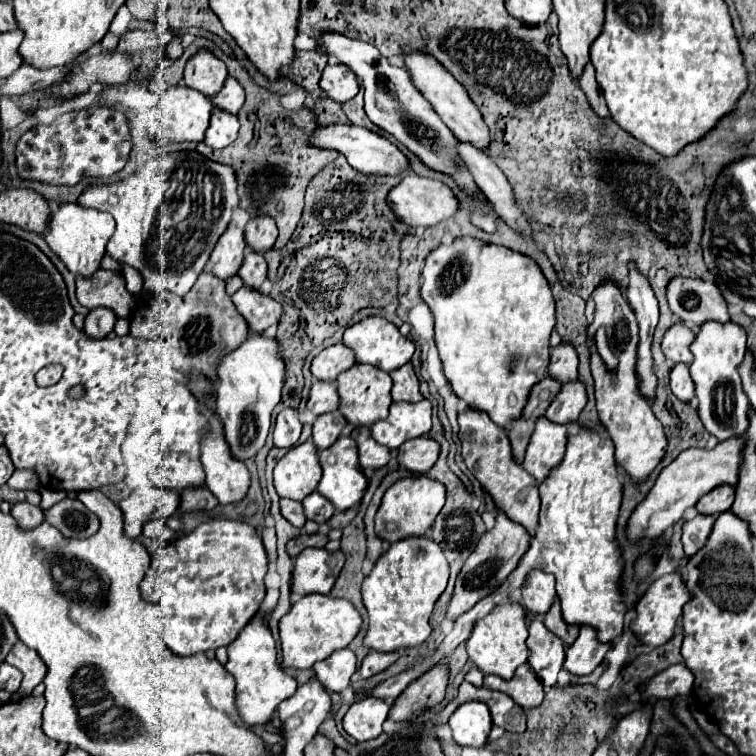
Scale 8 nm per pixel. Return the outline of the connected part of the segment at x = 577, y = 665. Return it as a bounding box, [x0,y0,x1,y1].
[565,626,611,676]

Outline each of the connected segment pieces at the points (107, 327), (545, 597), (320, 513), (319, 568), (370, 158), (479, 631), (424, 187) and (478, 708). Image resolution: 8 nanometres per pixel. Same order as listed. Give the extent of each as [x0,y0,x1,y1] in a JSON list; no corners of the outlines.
[[85,308,115,338],[521,570,555,614],[303,490,335,524],[293,548,345,596],[313,126,411,176],[467,600,529,680],[389,174,459,228],[449,702,493,748]]

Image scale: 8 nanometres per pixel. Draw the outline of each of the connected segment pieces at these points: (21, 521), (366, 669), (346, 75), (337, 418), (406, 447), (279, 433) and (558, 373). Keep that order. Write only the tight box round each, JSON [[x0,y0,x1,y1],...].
[[11,502,43,530],[361,650,403,678],[321,64,359,102],[313,410,347,450],[397,438,439,474],[273,408,301,448],[549,342,579,382]]

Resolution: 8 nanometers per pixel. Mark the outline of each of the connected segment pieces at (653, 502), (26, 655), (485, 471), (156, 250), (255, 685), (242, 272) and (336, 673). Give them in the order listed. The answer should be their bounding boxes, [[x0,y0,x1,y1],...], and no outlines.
[[625,438,743,544],[5,642,47,696],[457,406,539,534],[77,150,239,296],[225,614,297,726],[239,248,267,288],[313,648,357,692]]

